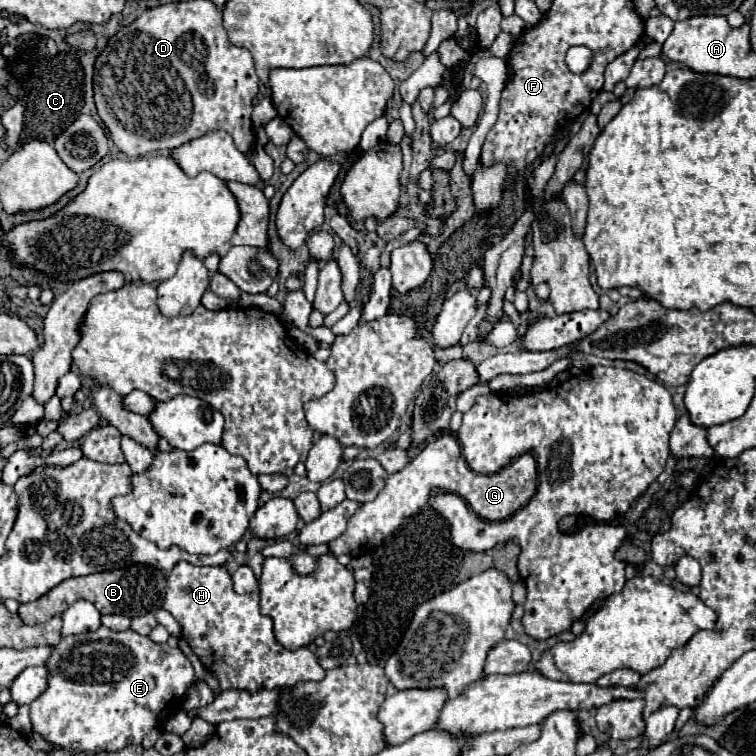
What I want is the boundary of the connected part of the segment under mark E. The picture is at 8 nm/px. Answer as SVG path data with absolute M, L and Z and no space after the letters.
M100 627L98 631L62 637L46 661L46 669L48 687L30 703L32 729L60 749L82 753L118 751L126 745L140 745L142 737L160 723L160 713L164 721L174 711L174 703L176 709L180 707L186 689L194 683L194 667L178 647L152 643L148 637L130 629L114 633Z

